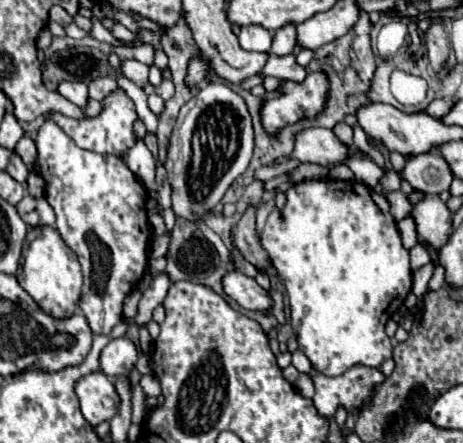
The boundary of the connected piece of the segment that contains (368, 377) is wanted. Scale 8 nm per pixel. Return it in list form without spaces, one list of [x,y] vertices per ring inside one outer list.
[[[296,350],[296,352],[292,354],[292,364],[294,364],[300,372],[304,372],[304,374],[308,374],[308,376],[312,378],[312,382],[314,382],[314,386],[316,386],[316,394],[314,394],[314,398],[312,398],[312,400],[314,400],[314,406],[316,406],[318,412],[320,412],[322,416],[326,416],[326,418],[334,416],[336,410],[338,410],[338,406],[344,406],[348,412],[360,410],[362,404],[372,398],[372,388],[374,388],[376,384],[384,382],[384,374],[378,372],[376,368],[370,368],[370,366],[352,366],[350,370],[346,370],[344,374],[334,376],[334,378],[324,376],[324,374],[316,372],[316,370],[312,368],[310,360],[308,360],[300,350]]]

